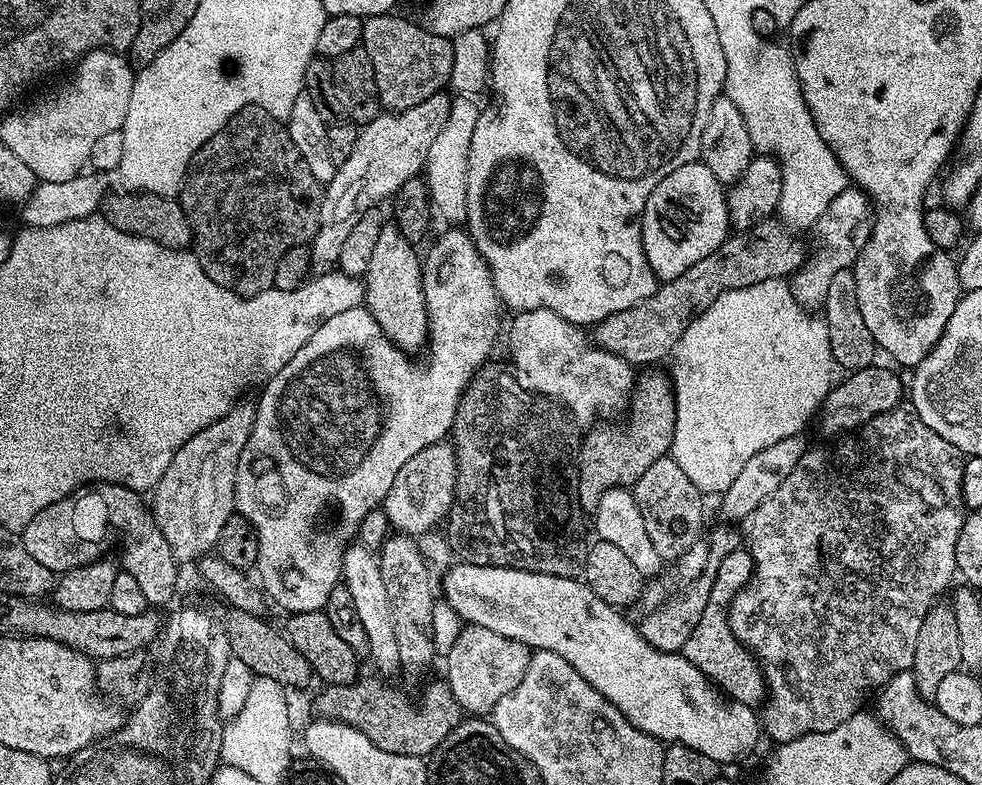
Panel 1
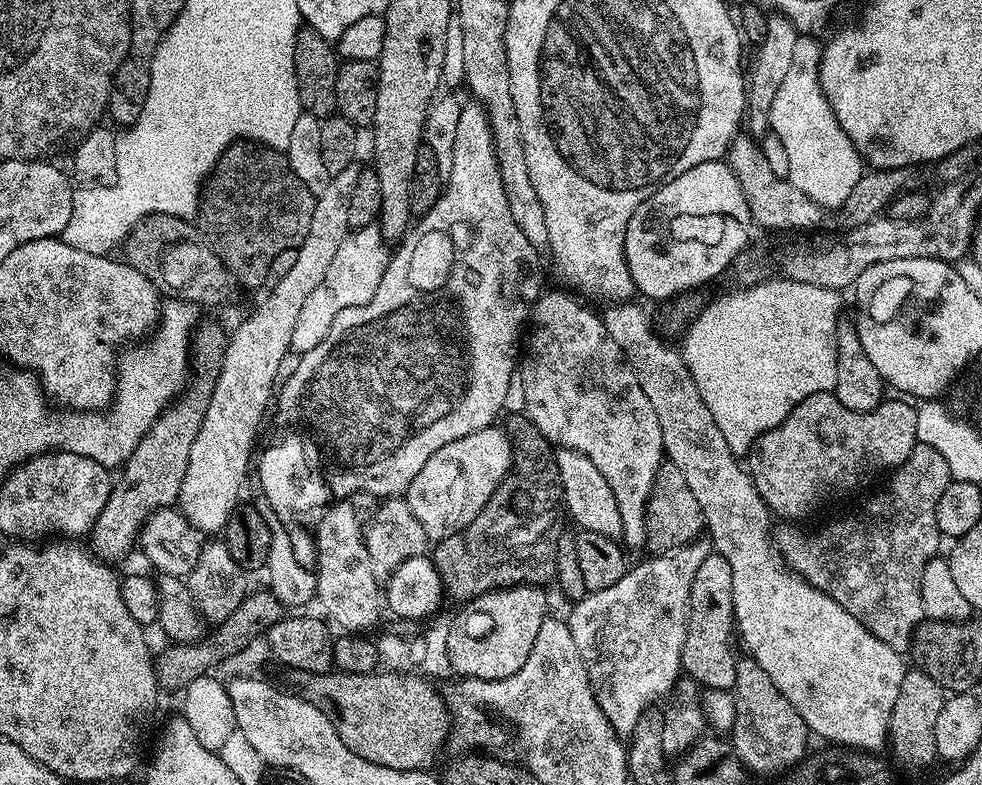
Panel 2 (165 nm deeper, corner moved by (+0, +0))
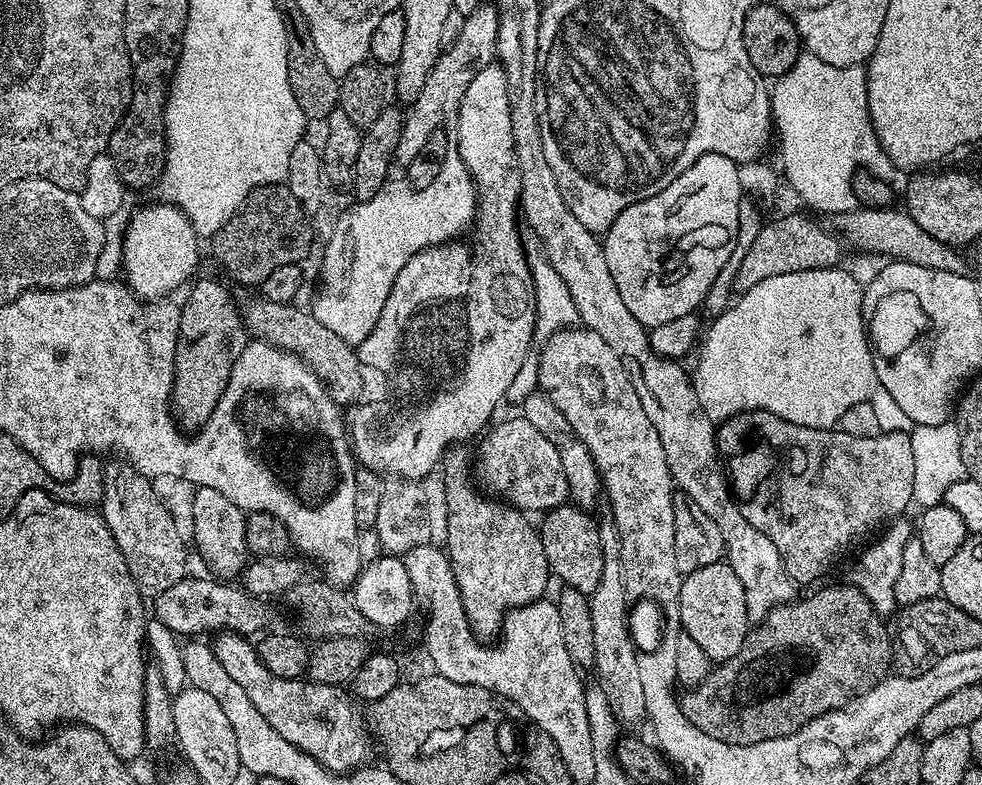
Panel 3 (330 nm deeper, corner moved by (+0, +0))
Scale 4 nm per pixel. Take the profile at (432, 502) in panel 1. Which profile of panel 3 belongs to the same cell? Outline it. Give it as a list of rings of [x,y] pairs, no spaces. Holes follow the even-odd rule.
[[[523,418],[516,420],[504,420],[501,424],[493,423],[491,427],[483,433],[479,441],[480,449],[474,452],[474,464],[480,467],[480,476],[493,488],[491,491],[504,492],[503,499],[514,508],[519,508],[525,514],[543,514],[551,512],[552,509],[561,507],[568,500],[568,483],[566,474],[562,474],[562,458],[558,458],[558,450],[546,434],[542,434],[530,422]]]

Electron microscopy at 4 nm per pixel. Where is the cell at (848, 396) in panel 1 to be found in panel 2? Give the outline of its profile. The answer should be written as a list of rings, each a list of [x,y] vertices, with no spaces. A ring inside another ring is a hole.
[[[833,391],[819,392],[818,394],[810,394],[810,398],[806,398],[802,402],[798,402],[798,406],[794,406],[794,410],[790,410],[790,414],[778,426],[774,426],[774,430],[766,430],[766,434],[762,434],[752,444],[746,453],[746,467],[749,476],[751,476],[754,486],[758,490],[758,494],[764,500],[764,505],[773,517],[784,516],[785,521],[800,522],[803,516],[808,516],[831,492],[840,492],[843,488],[852,488],[859,482],[863,476],[868,476],[871,472],[884,472],[895,470],[902,466],[902,462],[906,462],[906,458],[910,458],[910,454],[917,446],[917,405],[909,402],[904,398],[896,398],[900,400],[885,399],[876,409],[869,412],[859,412],[858,410],[847,409],[836,397]]]

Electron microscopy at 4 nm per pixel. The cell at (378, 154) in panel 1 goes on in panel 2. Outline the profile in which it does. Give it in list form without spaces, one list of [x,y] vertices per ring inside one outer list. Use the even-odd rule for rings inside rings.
[[[353,166],[335,173],[329,179],[326,190],[322,190],[322,194],[316,197],[316,205],[314,206],[314,218],[310,218],[310,234],[300,243],[300,247],[296,249],[298,254],[298,262],[294,262],[294,267],[291,268],[290,274],[285,274],[281,280],[275,281],[271,285],[272,293],[237,326],[236,329],[231,329],[228,345],[226,346],[226,354],[222,358],[220,363],[220,373],[216,379],[216,386],[214,388],[214,394],[210,396],[210,406],[206,408],[206,418],[202,418],[202,430],[198,430],[198,438],[194,438],[194,446],[190,446],[190,462],[186,465],[186,478],[182,482],[182,488],[180,490],[180,499],[178,501],[179,511],[183,512],[186,519],[196,527],[197,532],[201,534],[220,534],[223,533],[224,527],[227,526],[227,520],[230,518],[233,511],[235,511],[238,501],[240,499],[240,487],[244,484],[244,475],[248,472],[248,459],[252,456],[252,447],[256,444],[256,434],[264,414],[264,410],[268,404],[268,398],[273,397],[274,385],[277,383],[276,375],[280,372],[280,367],[284,364],[284,359],[290,356],[290,349],[292,346],[292,339],[294,338],[294,326],[298,326],[298,318],[302,314],[302,306],[306,302],[306,298],[310,298],[310,294],[314,294],[314,290],[318,286],[322,286],[322,278],[326,278],[326,270],[330,270],[330,262],[334,262],[334,254],[338,254],[338,246],[342,246],[344,237],[348,235],[350,229],[348,226],[348,211],[350,210],[350,194],[354,194],[354,186],[356,185],[356,179],[361,169]]]

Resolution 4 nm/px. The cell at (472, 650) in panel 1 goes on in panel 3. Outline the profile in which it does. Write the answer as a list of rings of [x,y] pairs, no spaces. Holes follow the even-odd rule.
[[[464,446],[449,448],[442,461],[444,508],[448,511],[444,516],[442,544],[448,553],[448,561],[452,563],[454,582],[458,586],[458,594],[462,598],[462,606],[470,630],[477,640],[488,642],[501,631],[504,617],[511,609],[533,604],[535,600],[541,599],[547,593],[544,591],[548,588],[550,573],[546,554],[542,550],[539,531],[528,521],[531,519],[519,508],[514,508],[507,502],[501,502],[491,495],[483,496],[472,485],[471,478],[467,476],[468,464],[470,468],[470,452],[466,449],[467,447]]]

